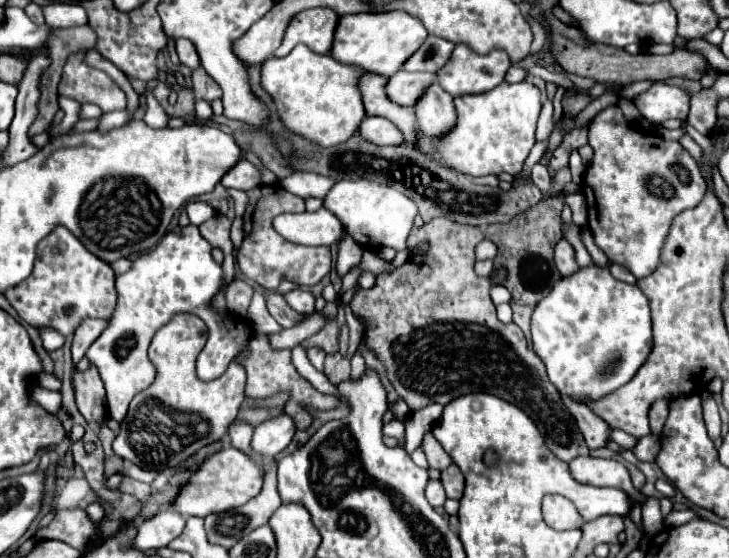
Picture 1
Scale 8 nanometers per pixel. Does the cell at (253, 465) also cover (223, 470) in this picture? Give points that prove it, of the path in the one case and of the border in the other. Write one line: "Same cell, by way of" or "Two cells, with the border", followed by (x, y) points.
Same cell, by way of (238, 470)

